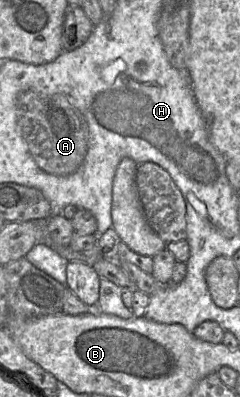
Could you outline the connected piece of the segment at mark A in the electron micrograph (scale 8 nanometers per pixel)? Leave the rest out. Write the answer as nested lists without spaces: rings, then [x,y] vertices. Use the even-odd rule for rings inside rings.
[[[26,90],[16,102],[17,124],[28,149],[40,169],[48,174],[67,176],[83,163],[89,148],[89,129],[83,115],[63,94]]]

